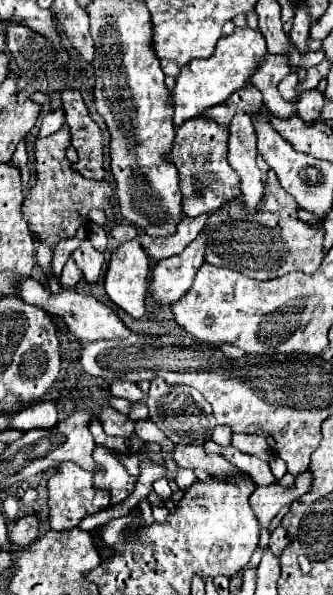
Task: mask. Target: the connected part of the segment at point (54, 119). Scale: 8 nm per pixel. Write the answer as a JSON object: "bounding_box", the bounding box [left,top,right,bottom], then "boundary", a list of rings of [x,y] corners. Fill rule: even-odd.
{"bounding_box":[38,109,64,139],"boundary":[[[58,109],[56,113],[44,115],[42,125],[40,125],[38,131],[38,139],[40,139],[40,137],[48,137],[48,135],[58,133],[58,131],[62,129],[62,125],[64,125],[64,111],[62,111],[62,109]]]}

